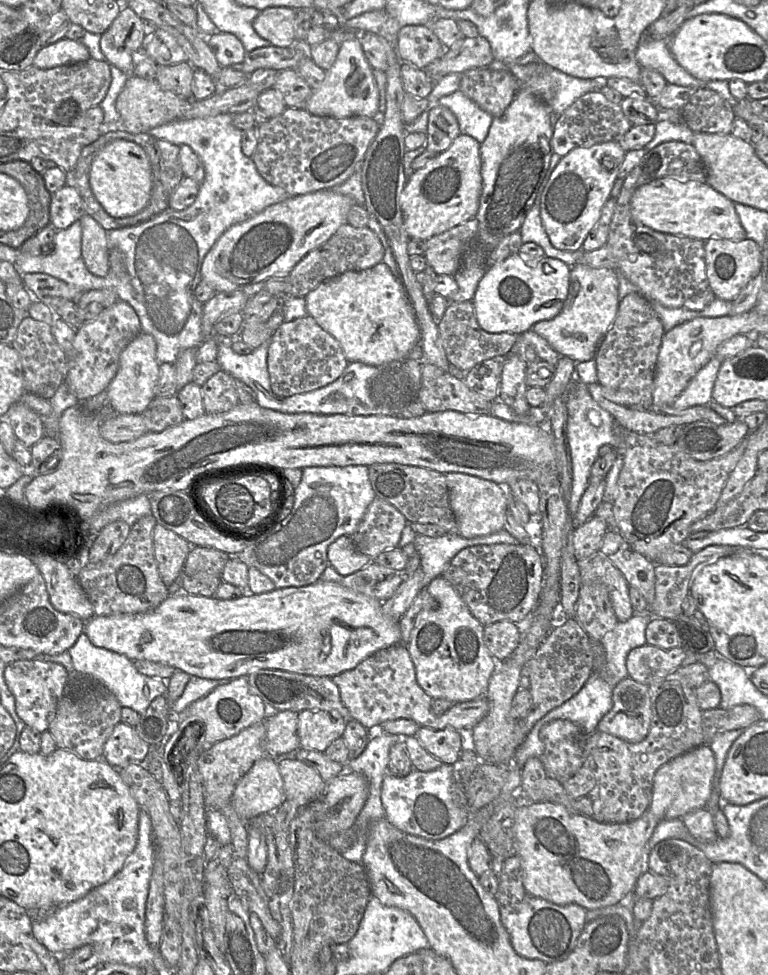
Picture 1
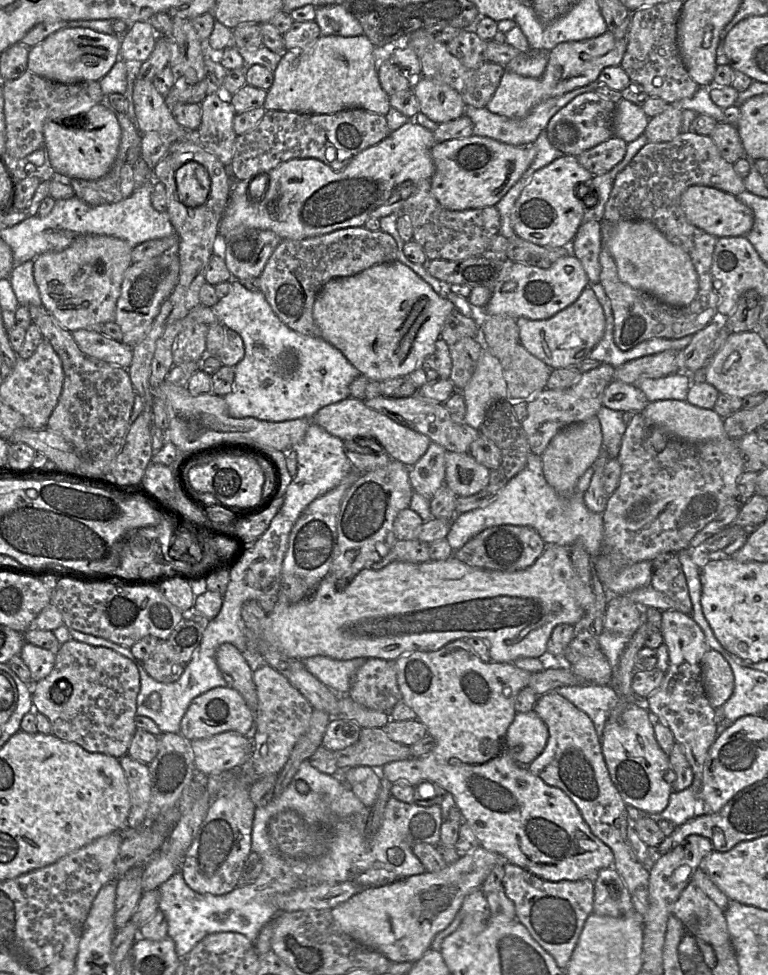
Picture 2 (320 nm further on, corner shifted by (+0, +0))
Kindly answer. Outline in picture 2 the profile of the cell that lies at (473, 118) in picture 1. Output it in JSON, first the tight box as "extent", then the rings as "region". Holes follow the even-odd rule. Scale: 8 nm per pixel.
{"extent":[464,90,583,146],"region":[[[571,90],[561,96],[555,96],[543,100],[537,104],[525,117],[523,118],[508,118],[490,112],[485,108],[475,108],[473,106],[465,105],[464,115],[469,117],[473,122],[473,135],[480,137],[488,137],[499,142],[511,144],[514,146],[533,144],[539,134],[546,129],[550,119],[565,105],[567,105],[576,96],[583,93],[583,90],[575,92]]]}

